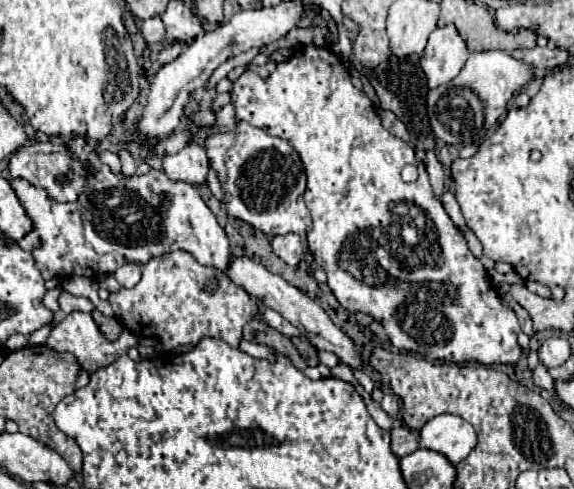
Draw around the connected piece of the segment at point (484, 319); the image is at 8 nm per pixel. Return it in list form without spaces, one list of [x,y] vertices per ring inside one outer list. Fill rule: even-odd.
[[[316,45],[302,47],[288,61],[278,63],[276,69],[270,73],[270,77],[266,77],[266,79],[262,79],[254,71],[248,71],[246,69],[234,81],[234,87],[232,87],[230,95],[232,95],[232,103],[234,103],[234,109],[236,109],[236,121],[248,121],[250,125],[264,129],[268,135],[276,135],[280,139],[286,139],[298,151],[298,155],[302,159],[302,165],[304,165],[304,171],[306,171],[306,177],[308,177],[308,187],[306,187],[306,193],[304,193],[304,201],[306,201],[306,205],[308,205],[308,209],[312,213],[312,221],[314,221],[312,231],[308,233],[308,247],[310,247],[312,255],[316,253],[316,263],[326,271],[326,275],[328,275],[328,287],[332,289],[334,297],[338,299],[338,303],[344,309],[348,309],[350,313],[362,311],[362,313],[372,315],[388,331],[388,337],[390,337],[390,341],[392,341],[394,347],[404,349],[404,351],[414,351],[414,353],[422,355],[428,361],[480,363],[480,365],[510,363],[510,365],[514,365],[520,359],[522,349],[520,349],[520,345],[516,341],[516,337],[520,333],[520,325],[518,325],[516,313],[500,301],[496,289],[488,281],[488,275],[486,275],[484,265],[470,253],[464,235],[452,223],[452,219],[444,211],[442,203],[434,197],[432,187],[430,187],[430,181],[428,181],[426,167],[416,161],[414,151],[402,139],[394,137],[392,133],[388,133],[382,127],[380,117],[376,115],[376,111],[372,107],[372,101],[366,97],[364,91],[356,89],[350,83],[348,69],[342,65],[342,61],[332,51],[322,49],[322,47],[316,47]],[[404,165],[416,165],[418,167],[418,179],[414,183],[404,183],[400,179],[400,171],[402,171]]]

